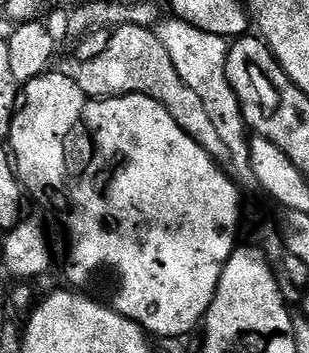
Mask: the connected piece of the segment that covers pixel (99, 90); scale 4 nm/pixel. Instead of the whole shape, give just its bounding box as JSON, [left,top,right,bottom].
[72,25,230,163]

